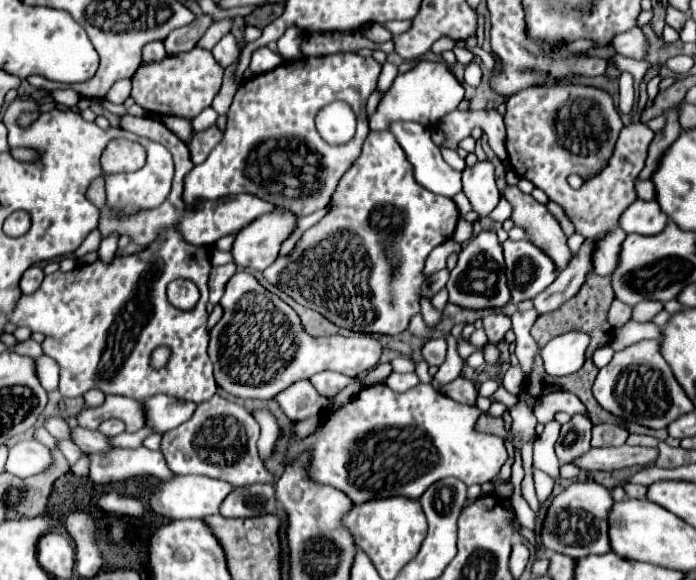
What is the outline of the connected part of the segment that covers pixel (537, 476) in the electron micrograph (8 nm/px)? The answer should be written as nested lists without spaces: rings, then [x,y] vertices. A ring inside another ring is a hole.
[[[534,469],[534,483],[536,483],[536,493],[538,493],[538,499],[542,503],[546,503],[550,497],[552,497],[552,487],[554,487],[554,479],[538,469]]]

